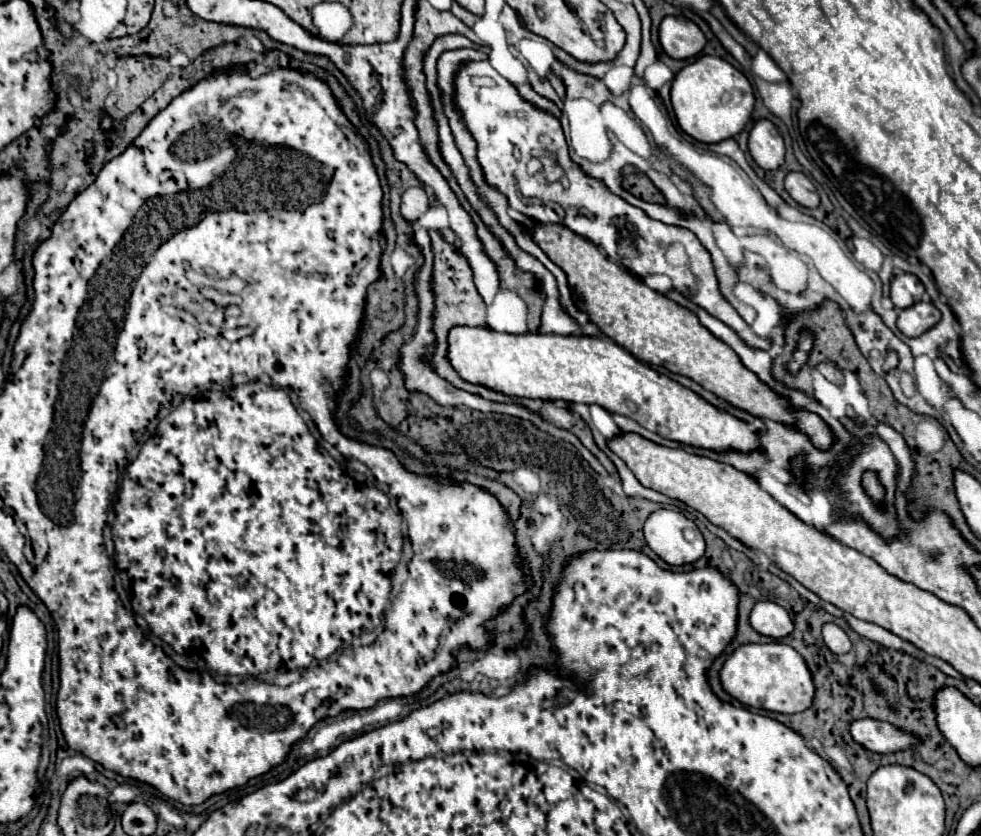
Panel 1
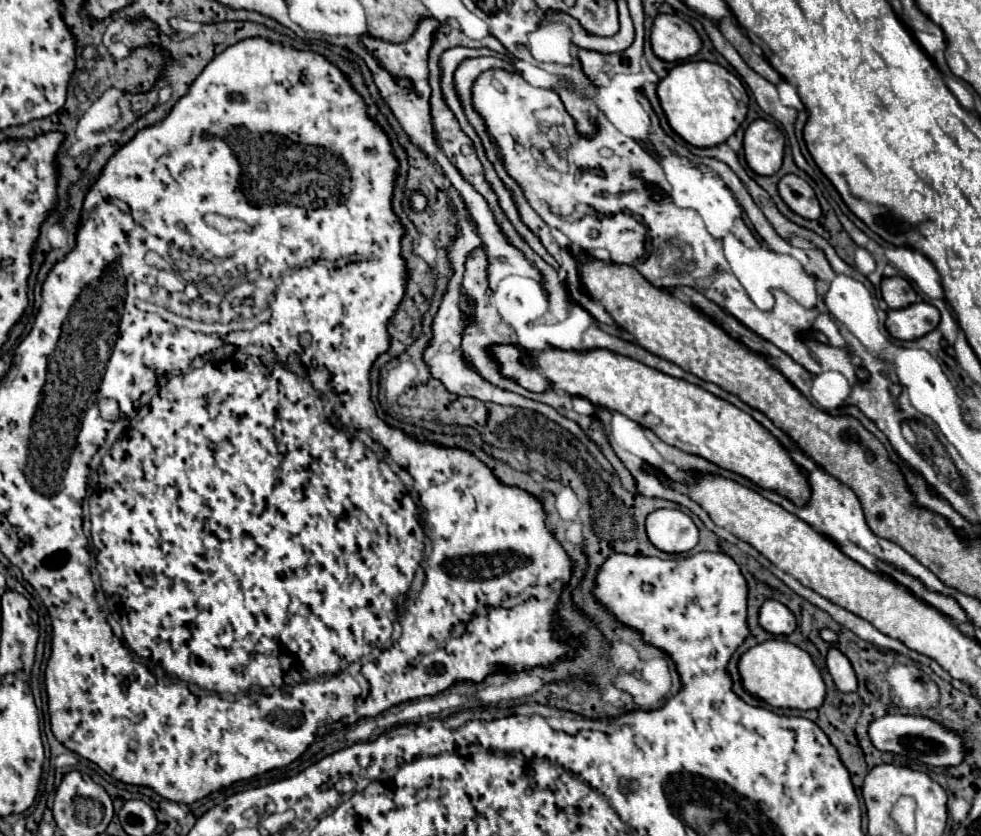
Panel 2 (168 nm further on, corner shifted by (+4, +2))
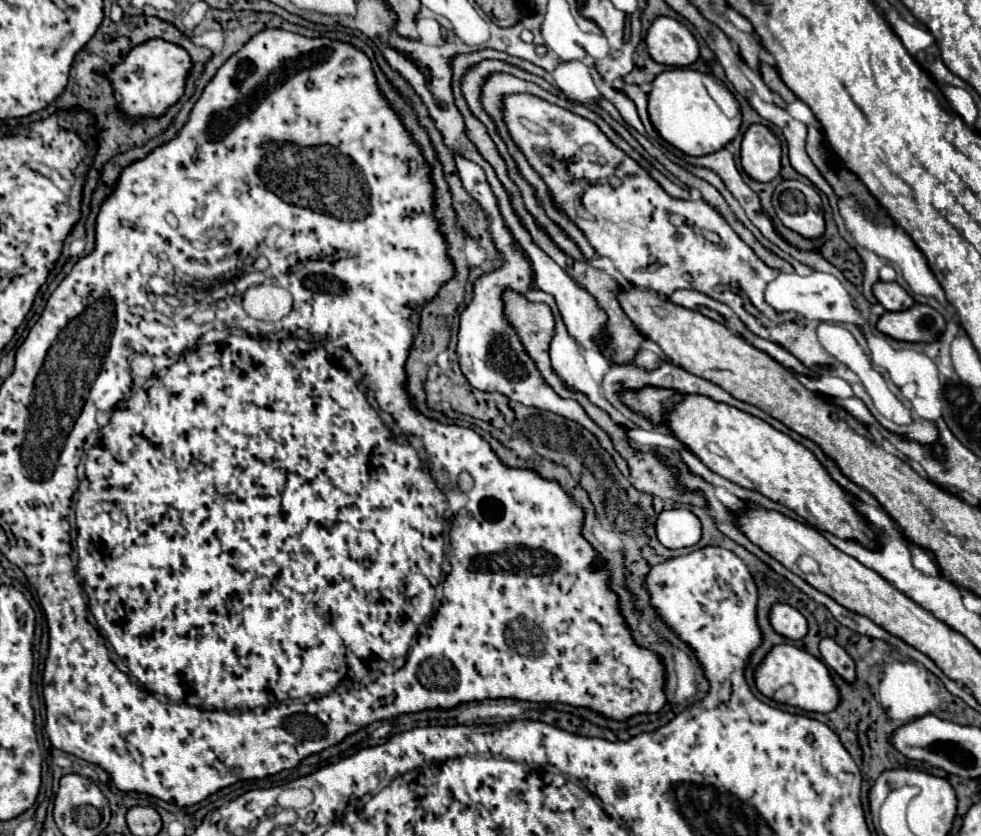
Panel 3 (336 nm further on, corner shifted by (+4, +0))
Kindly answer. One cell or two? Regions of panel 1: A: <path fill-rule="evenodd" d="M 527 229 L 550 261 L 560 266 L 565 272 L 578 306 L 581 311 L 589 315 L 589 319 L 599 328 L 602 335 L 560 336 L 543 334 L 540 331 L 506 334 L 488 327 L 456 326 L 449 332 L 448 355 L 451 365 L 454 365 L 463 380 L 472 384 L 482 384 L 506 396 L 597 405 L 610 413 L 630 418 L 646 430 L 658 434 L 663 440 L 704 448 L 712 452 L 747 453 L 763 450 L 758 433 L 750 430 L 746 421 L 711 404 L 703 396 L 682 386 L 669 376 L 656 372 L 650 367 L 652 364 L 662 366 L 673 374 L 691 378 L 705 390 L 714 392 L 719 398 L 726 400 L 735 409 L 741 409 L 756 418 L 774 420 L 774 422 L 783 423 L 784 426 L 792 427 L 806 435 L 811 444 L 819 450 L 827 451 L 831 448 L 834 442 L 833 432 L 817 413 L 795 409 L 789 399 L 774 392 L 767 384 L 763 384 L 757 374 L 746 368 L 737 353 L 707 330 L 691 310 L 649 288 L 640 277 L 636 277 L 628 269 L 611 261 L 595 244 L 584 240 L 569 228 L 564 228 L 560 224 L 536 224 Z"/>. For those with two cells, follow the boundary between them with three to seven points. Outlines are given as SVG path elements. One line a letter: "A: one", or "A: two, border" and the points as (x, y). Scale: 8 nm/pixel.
A: two, border (602, 335), (610, 337), (649, 365)

